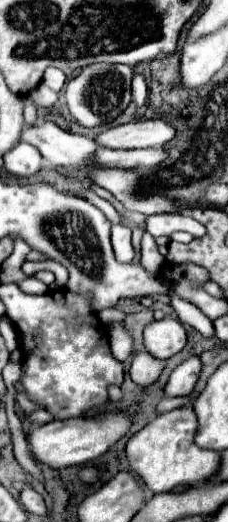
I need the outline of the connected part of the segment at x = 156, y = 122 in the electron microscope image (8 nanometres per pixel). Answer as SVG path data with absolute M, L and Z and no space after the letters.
M144 119L100 133L96 143L108 149L138 149L138 147L164 147L172 141L176 129L164 119Z

